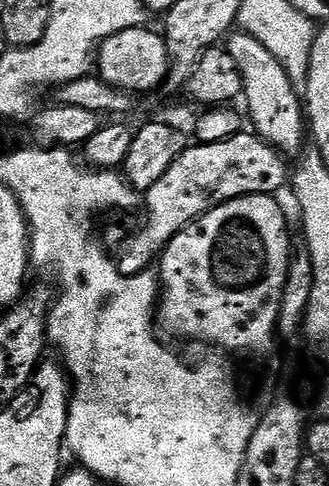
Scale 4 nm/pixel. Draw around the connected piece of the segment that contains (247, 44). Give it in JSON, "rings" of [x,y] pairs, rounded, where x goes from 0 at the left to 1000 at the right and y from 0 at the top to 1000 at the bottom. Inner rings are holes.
{"rings":[[[739,66],[690,72],[687,101],[711,115],[723,148],[736,148],[739,200],[754,202],[754,235],[766,241],[763,265],[805,284],[839,309],[866,321],[909,319],[927,307],[930,218],[906,195],[906,179],[881,165],[869,140],[833,123],[833,107],[818,107],[772,82],[772,74]]]}

